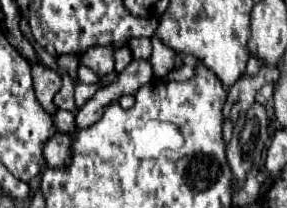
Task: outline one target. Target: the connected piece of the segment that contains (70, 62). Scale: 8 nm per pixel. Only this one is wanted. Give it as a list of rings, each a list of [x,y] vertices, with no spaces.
[[[57,57],[57,63],[59,63],[59,67],[63,65],[67,71],[69,71],[69,75],[73,77],[73,81],[77,83],[79,79],[77,79],[77,57]]]

